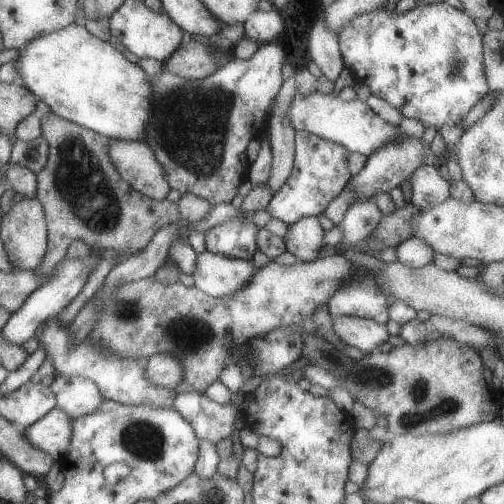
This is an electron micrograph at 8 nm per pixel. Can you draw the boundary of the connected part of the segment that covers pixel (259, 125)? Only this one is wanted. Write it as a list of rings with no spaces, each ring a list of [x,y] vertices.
[[[274,42],[261,43],[250,60],[232,57],[222,68],[210,76],[198,80],[186,80],[164,67],[160,74],[148,75],[152,86],[152,114],[146,126],[146,142],[154,150],[158,162],[164,168],[164,176],[170,188],[181,194],[195,194],[212,206],[231,203],[238,194],[238,186],[249,180],[250,161],[246,147],[252,139],[261,139],[268,130],[272,104],[283,85],[282,66],[286,64],[286,46]]]

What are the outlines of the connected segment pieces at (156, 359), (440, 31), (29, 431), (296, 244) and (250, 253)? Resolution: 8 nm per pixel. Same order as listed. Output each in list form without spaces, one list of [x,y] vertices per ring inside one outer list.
[[[154,354],[147,359],[146,378],[154,386],[168,386],[176,388],[184,383],[184,370],[178,358],[172,354]]]
[[[445,1],[417,4],[402,14],[389,12],[380,6],[372,12],[354,16],[346,26],[340,26],[338,37],[343,65],[352,70],[355,81],[368,86],[372,95],[379,96],[398,108],[406,118],[416,118],[426,128],[434,126],[447,144],[448,160],[444,174],[449,175],[454,182],[462,180],[462,170],[456,160],[456,144],[466,132],[464,116],[482,102],[490,91],[484,72],[483,35],[474,19],[462,8],[456,9]]]
[[[56,406],[44,418],[28,428],[21,429],[21,432],[32,446],[40,448],[55,461],[62,462],[70,450],[72,418],[66,410]]]
[[[304,216],[298,222],[289,224],[283,238],[292,259],[312,262],[318,258],[318,253],[324,246],[324,229],[318,217]]]
[[[230,218],[205,234],[206,251],[228,258],[252,261],[257,250],[256,228],[248,218]]]

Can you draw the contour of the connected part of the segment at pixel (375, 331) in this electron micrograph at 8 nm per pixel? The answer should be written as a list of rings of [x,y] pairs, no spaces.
[[[353,316],[333,319],[333,330],[340,340],[365,354],[374,353],[390,336],[386,324]]]

